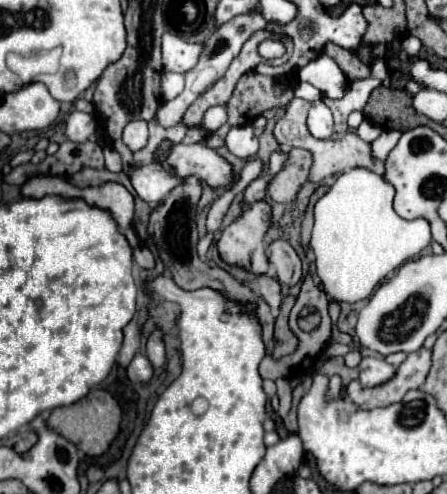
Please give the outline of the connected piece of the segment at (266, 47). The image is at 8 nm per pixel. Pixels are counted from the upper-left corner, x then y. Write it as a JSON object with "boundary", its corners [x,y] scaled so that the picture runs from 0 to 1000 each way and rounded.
{"boundary":[[[591,81],[591,85],[586,85],[586,97],[582,97],[582,109],[586,109],[595,121],[622,117],[622,113],[635,109],[635,93],[631,93],[626,85],[617,85],[617,81]]]}

